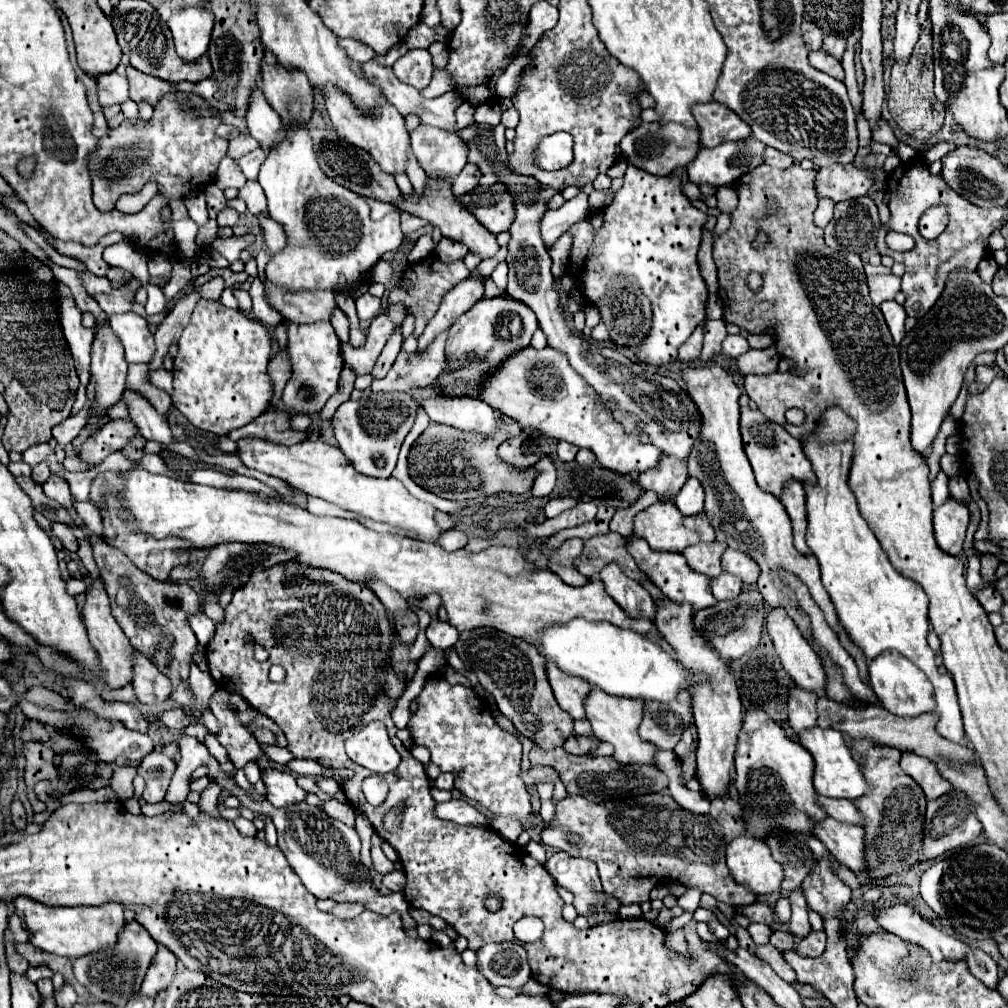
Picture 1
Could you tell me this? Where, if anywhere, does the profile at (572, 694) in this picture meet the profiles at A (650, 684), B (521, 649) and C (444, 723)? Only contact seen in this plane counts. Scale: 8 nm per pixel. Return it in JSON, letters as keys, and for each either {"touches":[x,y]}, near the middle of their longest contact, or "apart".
{"A":{"touches":[568,673]},"B":{"touches":[553,693]},"C":"apart"}

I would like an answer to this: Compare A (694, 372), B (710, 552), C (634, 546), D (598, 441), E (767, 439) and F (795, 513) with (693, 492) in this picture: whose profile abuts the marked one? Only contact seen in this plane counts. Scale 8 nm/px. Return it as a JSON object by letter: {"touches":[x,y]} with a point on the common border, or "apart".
{"A":{"touches":[702,488]},"B":"apart","C":"apart","D":"apart","E":"apart","F":"apart"}

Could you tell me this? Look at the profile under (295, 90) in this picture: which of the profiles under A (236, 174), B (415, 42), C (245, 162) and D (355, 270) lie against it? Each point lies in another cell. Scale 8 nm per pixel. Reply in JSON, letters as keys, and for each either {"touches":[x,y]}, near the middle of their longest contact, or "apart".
{"A":"apart","B":"apart","C":"apart","D":{"touches":[300,111]}}

